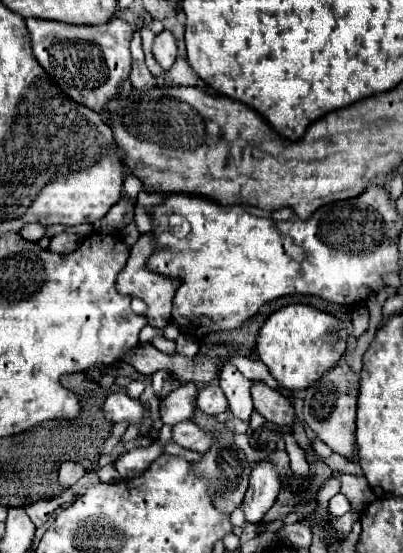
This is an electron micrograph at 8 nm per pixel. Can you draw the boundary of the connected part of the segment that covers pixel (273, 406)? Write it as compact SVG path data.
M255 382L251 386L251 394L253 394L255 410L259 414L263 414L269 422L273 422L277 426L289 426L289 428L293 426L295 410L281 392L269 388L263 382Z

